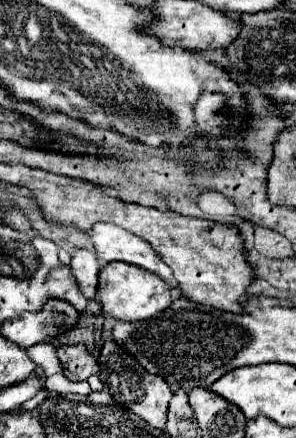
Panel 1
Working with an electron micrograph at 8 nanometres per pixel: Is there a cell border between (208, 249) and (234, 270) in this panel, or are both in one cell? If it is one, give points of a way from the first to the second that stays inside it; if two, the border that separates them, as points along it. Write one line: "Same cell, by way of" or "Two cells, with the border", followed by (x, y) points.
Same cell, by way of (223, 259)

